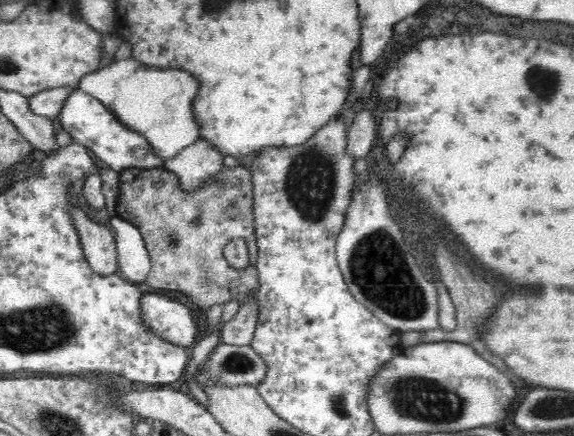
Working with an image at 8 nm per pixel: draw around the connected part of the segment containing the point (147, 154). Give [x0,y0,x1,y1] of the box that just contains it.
[58,90,164,172]

